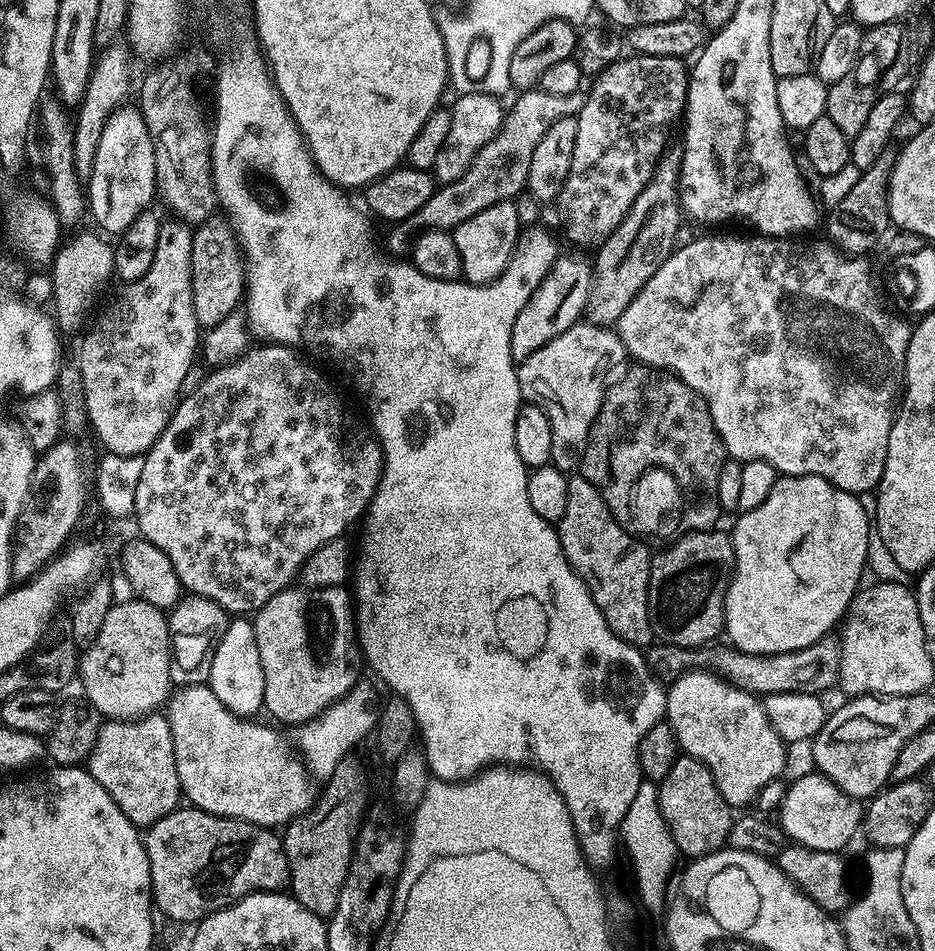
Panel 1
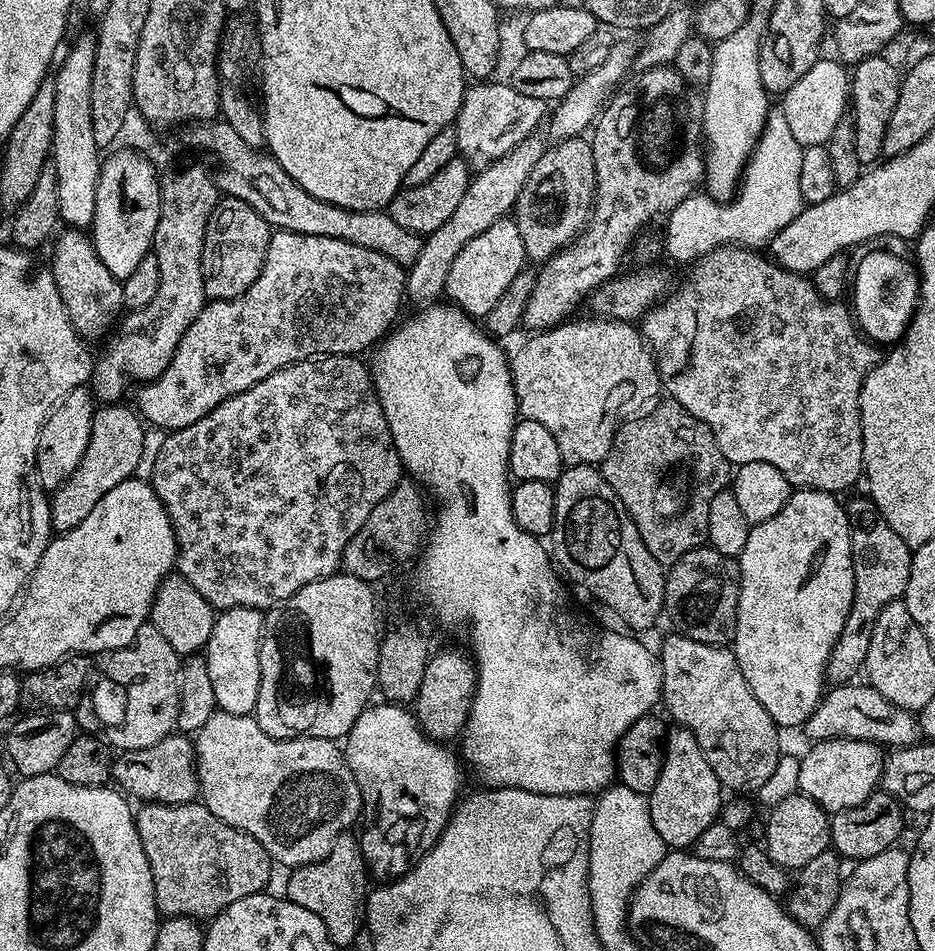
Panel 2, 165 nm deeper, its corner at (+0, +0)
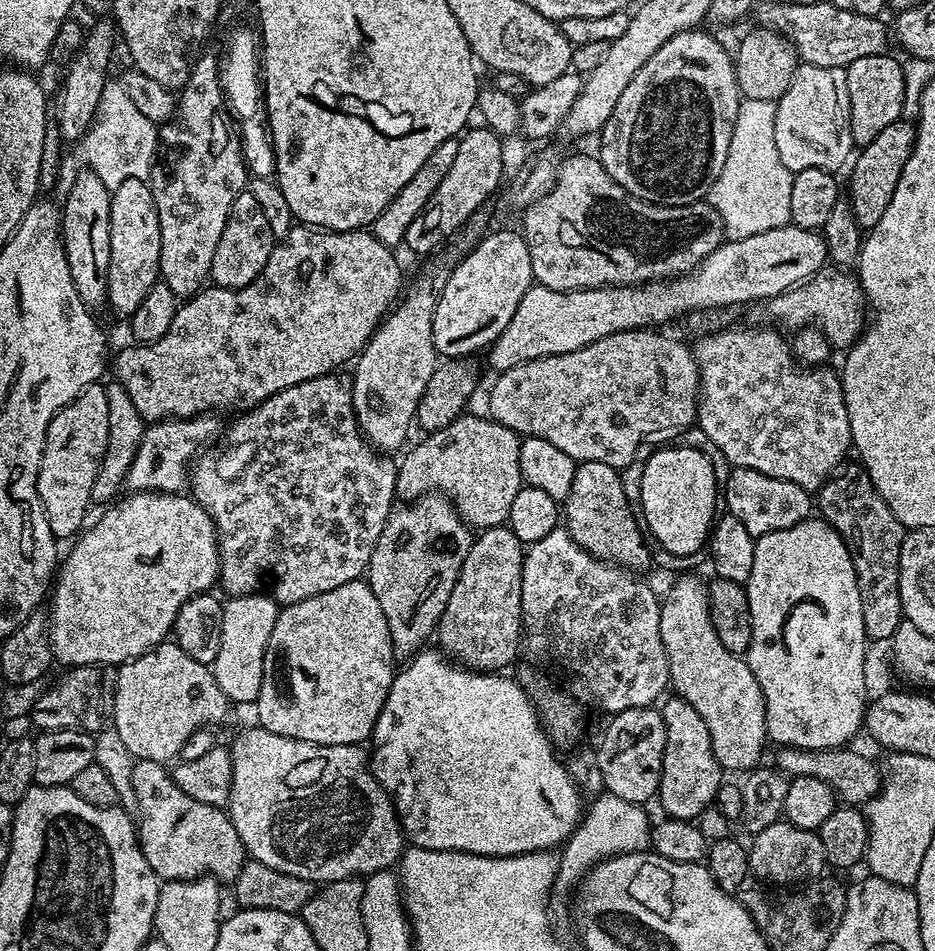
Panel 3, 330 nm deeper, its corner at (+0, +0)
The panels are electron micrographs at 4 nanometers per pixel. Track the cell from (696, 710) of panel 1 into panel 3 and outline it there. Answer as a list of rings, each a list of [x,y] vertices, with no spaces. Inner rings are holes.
[[[684,576],[663,597],[660,605],[660,629],[662,630],[662,646],[666,646],[668,655],[668,678],[670,688],[677,696],[681,696],[698,714],[702,714],[702,722],[706,722],[706,730],[710,730],[710,742],[714,750],[714,758],[718,758],[721,769],[739,774],[748,774],[761,762],[764,744],[768,740],[766,726],[766,710],[764,695],[758,686],[758,678],[750,670],[747,659],[730,654],[726,646],[718,638],[712,625],[712,611],[708,609],[708,589],[705,581],[696,576]]]

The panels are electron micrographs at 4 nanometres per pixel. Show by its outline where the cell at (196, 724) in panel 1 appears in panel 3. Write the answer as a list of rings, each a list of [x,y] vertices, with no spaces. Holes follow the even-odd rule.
[[[259,726],[248,728],[233,744],[230,744],[232,754],[232,789],[226,809],[232,820],[234,830],[238,830],[238,838],[242,838],[244,851],[251,859],[262,862],[274,870],[282,870],[282,874],[294,874],[294,878],[310,880],[323,886],[333,880],[351,880],[353,878],[367,878],[376,872],[387,872],[393,866],[399,865],[400,857],[406,851],[406,837],[400,826],[400,817],[396,814],[393,797],[374,778],[370,767],[369,757],[365,749],[359,744],[343,744],[342,746],[326,746],[314,742],[302,742],[294,738],[286,738],[282,734],[274,734],[270,730]]]

